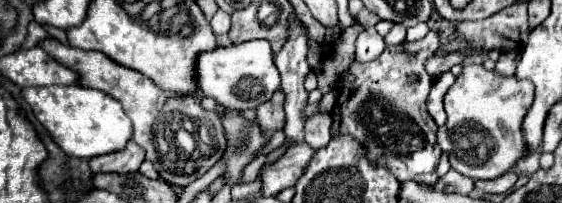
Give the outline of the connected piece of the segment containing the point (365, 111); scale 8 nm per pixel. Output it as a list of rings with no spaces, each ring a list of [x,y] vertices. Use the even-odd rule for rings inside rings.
[[[430,31],[422,41],[386,45],[384,53],[370,61],[354,61],[348,73],[356,75],[352,83],[342,83],[342,93],[332,111],[332,133],[350,133],[366,149],[366,157],[374,165],[382,165],[394,173],[394,177],[404,181],[416,181],[424,185],[434,185],[438,181],[436,165],[436,131],[438,125],[426,111],[426,97],[432,87],[432,77],[426,73],[424,63],[440,47],[438,35]],[[408,75],[418,75],[416,83],[408,83]]]

